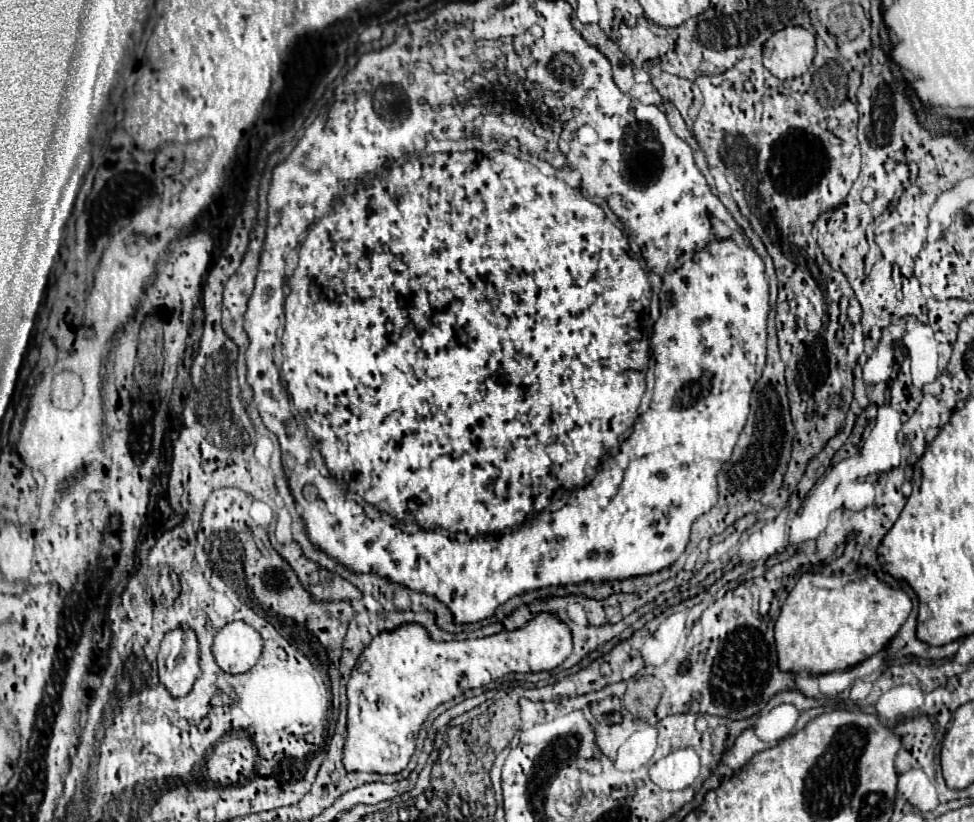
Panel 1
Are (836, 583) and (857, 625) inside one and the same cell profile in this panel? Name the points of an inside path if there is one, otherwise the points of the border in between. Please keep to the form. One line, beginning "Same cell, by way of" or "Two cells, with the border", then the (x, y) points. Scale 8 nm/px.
Same cell, by way of (849, 604)

